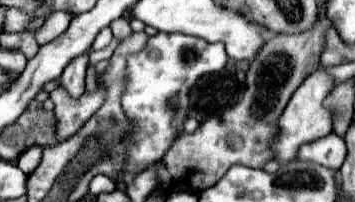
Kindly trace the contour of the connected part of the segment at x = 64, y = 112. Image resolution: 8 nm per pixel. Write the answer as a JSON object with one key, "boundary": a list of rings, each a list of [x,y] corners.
{"boundary":[[[61,85],[51,91],[51,99],[55,103],[55,137],[57,141],[65,141],[69,137],[73,137],[85,123],[87,119],[101,107],[103,101],[103,93],[101,93],[101,85],[97,89],[97,93],[93,95],[83,95],[79,101],[71,101],[69,95],[63,93]]]}

